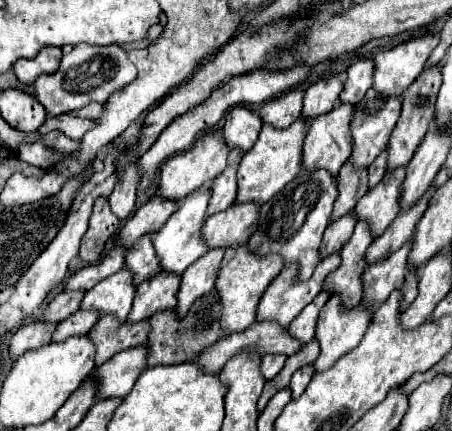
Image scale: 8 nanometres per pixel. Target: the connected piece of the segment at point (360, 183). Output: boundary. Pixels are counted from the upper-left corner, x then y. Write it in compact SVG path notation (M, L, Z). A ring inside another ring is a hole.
M343 164L341 172L337 176L337 184L339 184L339 196L335 200L331 222L339 220L347 212L351 212L351 208L355 208L357 200L361 196L365 196L365 192L369 190L367 170L353 170L351 164Z

